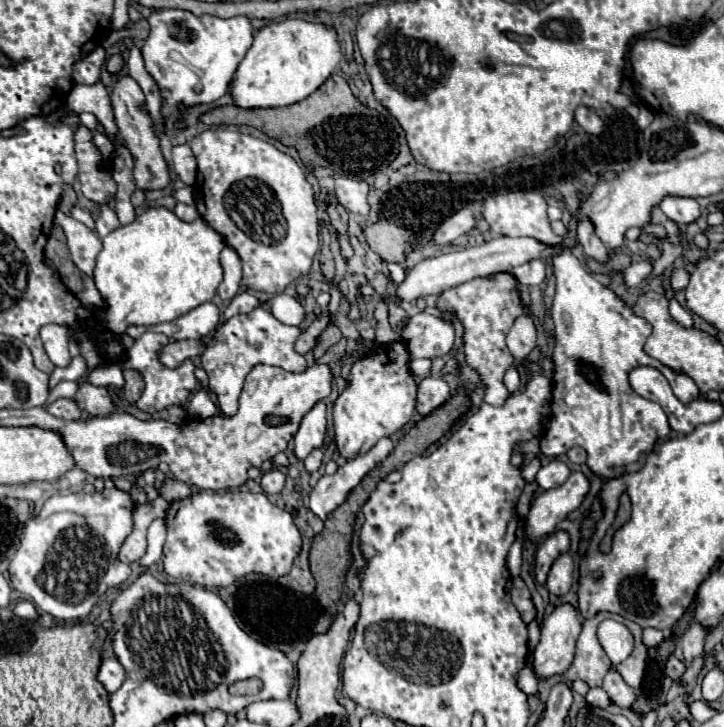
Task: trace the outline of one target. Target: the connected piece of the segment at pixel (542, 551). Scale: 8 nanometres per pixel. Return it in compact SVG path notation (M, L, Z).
M554 531L544 541L538 543L536 563L534 563L534 579L536 579L538 585L546 583L546 575L548 575L554 559L560 553L568 551L568 547L570 547L570 539L568 539L566 531L558 531L558 537L556 537L556 531Z

